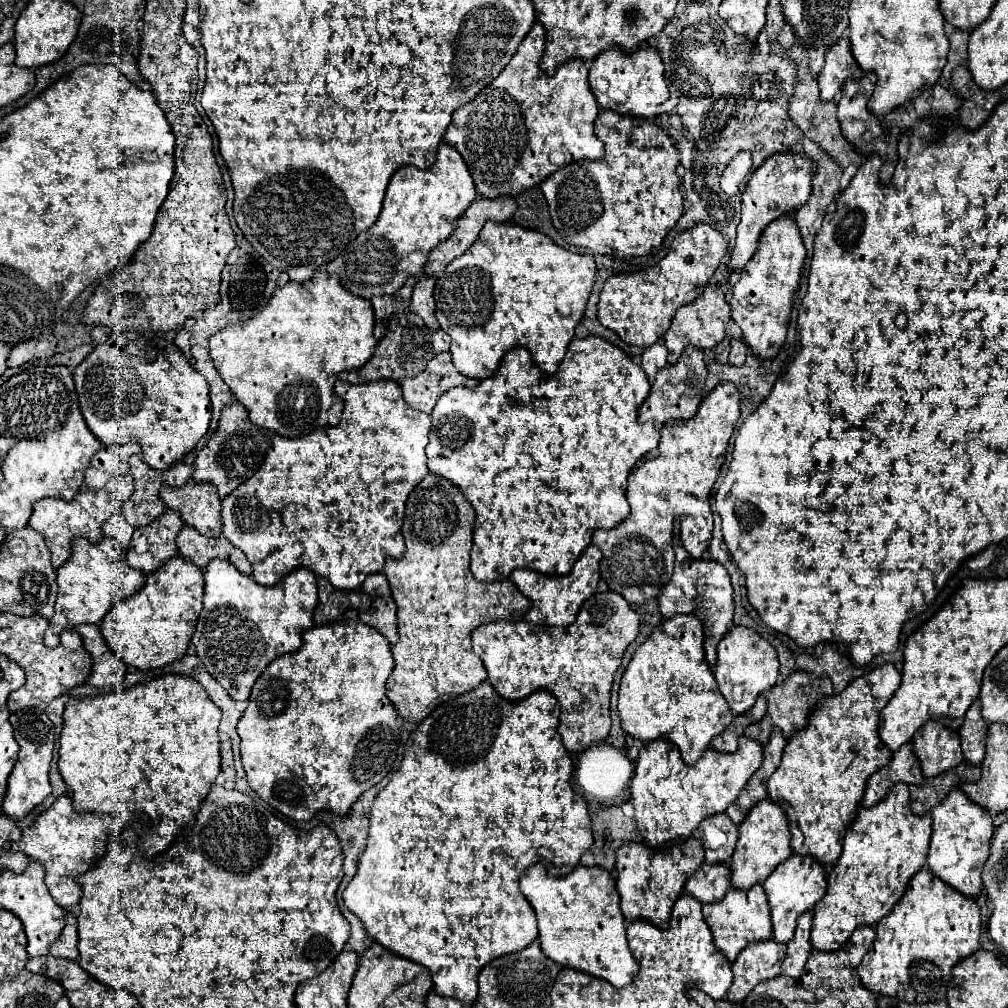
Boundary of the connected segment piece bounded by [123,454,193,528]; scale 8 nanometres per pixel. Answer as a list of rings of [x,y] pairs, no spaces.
[[[137,454],[129,458],[129,466],[131,466],[129,474],[135,480],[135,490],[131,498],[123,504],[123,516],[135,528],[147,526],[149,522],[153,522],[165,512],[165,506],[159,498],[161,486],[179,488],[193,474],[193,466],[185,462],[175,462],[167,470],[149,468]]]

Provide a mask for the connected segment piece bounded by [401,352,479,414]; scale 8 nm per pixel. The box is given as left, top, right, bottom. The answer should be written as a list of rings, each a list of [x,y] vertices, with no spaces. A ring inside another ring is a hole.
[[[443,352],[437,354],[429,364],[427,370],[415,378],[405,378],[401,382],[403,386],[403,398],[405,402],[425,414],[431,414],[435,402],[441,394],[445,394],[449,388],[465,386],[475,388],[479,382],[473,378],[467,378],[455,370],[451,364],[451,354]]]

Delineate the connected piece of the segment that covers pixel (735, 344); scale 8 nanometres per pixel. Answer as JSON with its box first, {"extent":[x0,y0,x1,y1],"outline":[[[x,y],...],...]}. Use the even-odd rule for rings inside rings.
{"extent":[729,338,747,366],"outline":[[[731,338],[731,352],[729,352],[729,364],[733,366],[743,366],[747,356],[747,346],[743,344],[741,338]]]}

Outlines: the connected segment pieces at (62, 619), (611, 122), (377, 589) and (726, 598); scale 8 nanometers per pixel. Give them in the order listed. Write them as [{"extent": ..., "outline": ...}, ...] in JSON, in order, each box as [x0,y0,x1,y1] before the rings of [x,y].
[{"extent":[45,536,145,646],"outline":[[[109,536],[97,544],[91,544],[85,538],[77,538],[73,540],[71,550],[73,552],[69,562],[57,570],[59,594],[55,602],[55,616],[49,620],[49,628],[45,632],[45,646],[57,646],[59,634],[67,628],[75,628],[79,624],[99,624],[111,608],[137,594],[145,584],[145,576],[139,574],[139,570],[127,566],[125,552]]]},{"extent":[541,110,683,263],"outline":[[[605,110],[597,116],[595,134],[605,144],[603,160],[565,166],[541,184],[553,226],[573,246],[583,246],[605,256],[617,256],[627,263],[632,258],[643,259],[660,248],[667,232],[683,214],[683,194],[675,174],[675,168],[679,166],[679,152],[669,134],[659,130],[655,124],[645,128],[641,118],[627,118],[611,110]]]},{"extent":[361,574,391,598],"outline":[[[371,574],[371,576],[367,576],[363,586],[361,586],[361,590],[365,594],[369,594],[371,598],[375,598],[375,596],[389,596],[391,594],[389,584],[385,580],[385,574]]]},{"extent":[659,554,735,668],"outline":[[[681,554],[677,556],[679,558],[675,562],[675,572],[659,594],[659,612],[663,614],[663,618],[671,618],[675,614],[695,614],[703,622],[705,660],[709,668],[715,668],[717,644],[727,634],[733,622],[733,610],[735,610],[729,574],[715,560],[695,560],[691,556],[681,556]]]}]

